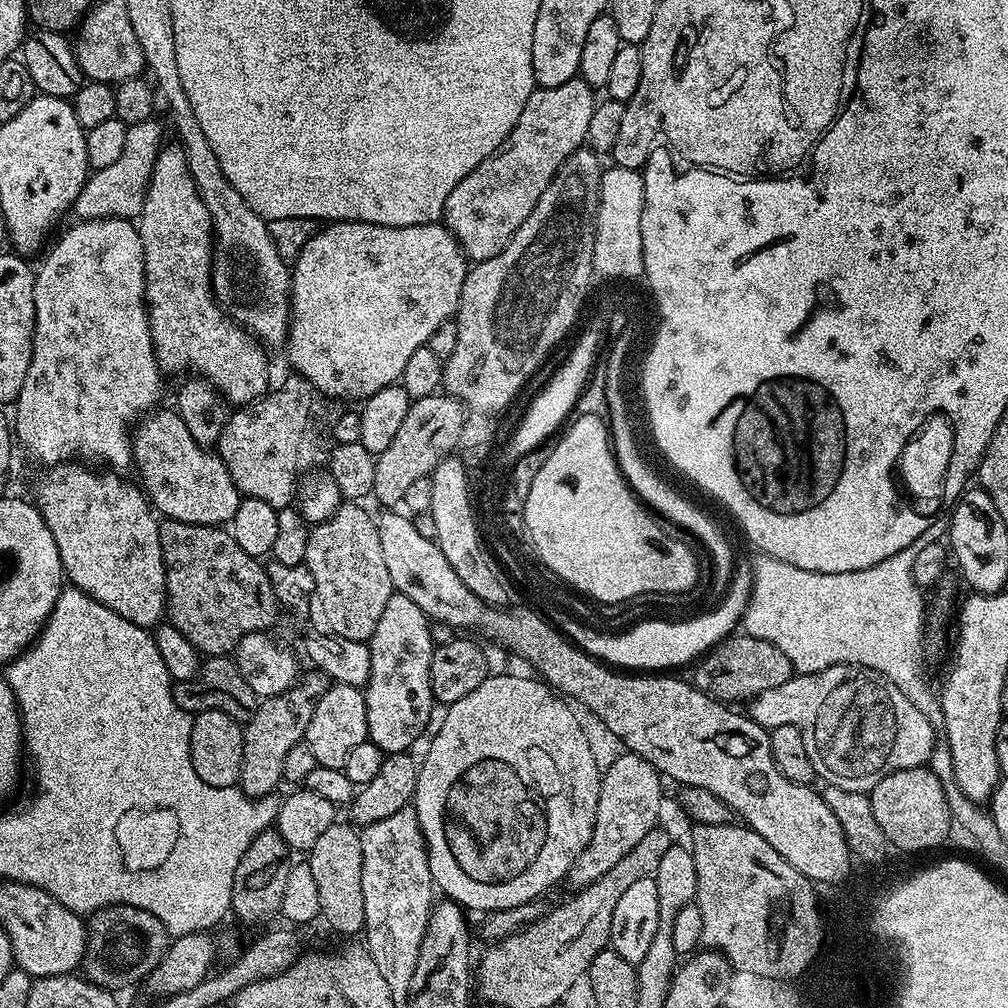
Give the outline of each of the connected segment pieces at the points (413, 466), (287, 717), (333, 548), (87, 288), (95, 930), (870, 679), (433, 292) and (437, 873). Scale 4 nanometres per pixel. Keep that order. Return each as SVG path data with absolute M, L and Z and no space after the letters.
M447 394L427 396L412 402L410 410L406 410L406 419L402 421L394 442L390 442L390 446L386 446L386 450L382 450L382 454L376 457L372 496L378 503L384 504L380 506L388 510L395 509L413 482L431 477L438 462L453 455L461 447L464 415L464 405Z
M309 671L285 693L263 699L245 723L243 734L243 762L239 787L252 799L271 795L283 781L286 755L293 746L305 739L316 701L326 694L330 681L323 672Z
M354 502L343 503L329 520L315 525L308 533L303 565L314 580L311 614L314 621L322 623L319 631L350 641L366 642L372 636L395 588L390 582L390 574L387 573L386 561L383 559L375 517L371 517L362 507Z
M86 220L76 225L53 246L47 249L48 257L35 269L34 282L34 334L32 335L32 353L30 354L30 370L26 370L26 378L22 382L22 390L16 396L16 420L14 416L14 436L20 444L43 466L51 466L61 462L72 462L83 458L88 462L101 460L101 465L112 470L124 470L132 464L132 431L134 425L145 414L153 411L160 400L160 379L162 373L160 363L156 360L154 342L150 334L148 321L148 305L144 303L144 243L140 237L139 227L132 220Z
M115 904L99 908L86 920L88 941L84 947L82 975L84 979L96 984L99 988L117 990L127 984L143 981L162 962L164 952L168 949L170 937L168 931L146 910L129 904Z
M839 664L838 666L830 666L821 672L793 674L786 682L782 682L782 686L774 686L774 690L766 690L762 695L753 698L750 702L750 708L752 708L750 709L752 721L762 725L766 730L778 726L798 726L798 730L802 730L802 738L806 742L806 751L810 753L810 762L814 762L817 777L821 781L824 779L825 785L833 784L842 790L871 793L872 788L878 786L878 782L882 782L882 778L886 778L886 774L898 770L925 767L929 763L928 759L931 758L932 751L936 748L936 732L932 729L935 728L933 721L928 720L926 714L922 714L922 710L918 710L918 706L914 706L914 702L910 702L910 698L906 698L906 694L902 694L902 690L898 690L898 686L894 686L894 682L890 678L886 678L881 672L875 672L857 664Z
M338 220L323 225L309 238L301 252L291 265L292 273L292 310L288 323L288 360L292 363L291 371L295 375L306 378L317 393L325 392L328 396L345 396L348 400L363 401L370 394L378 394L386 386L399 381L402 370L406 370L406 361L414 355L414 350L427 345L430 334L442 326L442 322L453 319L458 310L458 302L462 298L462 286L466 282L466 274L470 267L469 261L452 233L444 227L443 223L419 224L418 226L378 226L370 222L357 220Z
M502 676L499 680L489 678L482 682L482 686L470 690L466 698L458 698L458 702L447 705L445 712L448 713L445 714L436 737L429 742L424 760L422 756L418 764L414 807L428 847L432 883L439 891L441 888L445 892L443 895L449 901L459 904L464 910L473 908L474 911L480 912L479 914L506 910L529 904L532 900L540 900L547 888L554 887L559 880L563 881L570 866L574 866L578 854L586 850L598 814L602 768L601 765L596 765L592 744L588 741L579 718L572 713L573 705L561 699L553 689L539 679L531 679L527 680L524 676Z

